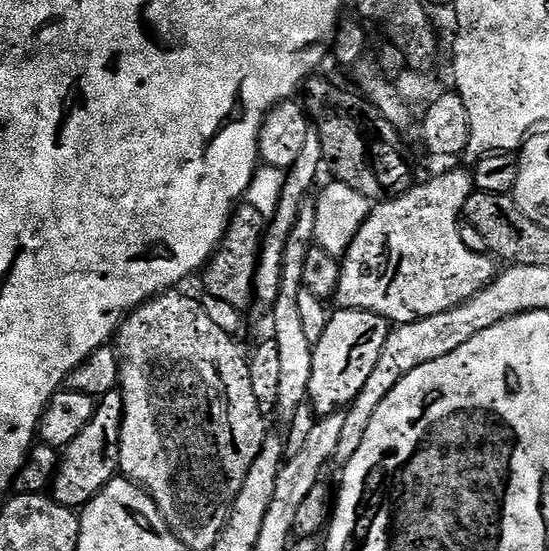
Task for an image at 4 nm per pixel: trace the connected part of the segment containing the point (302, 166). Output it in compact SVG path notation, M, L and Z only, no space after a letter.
M312 127L308 130L305 146L302 147L301 154L295 159L291 168L287 170L285 185L283 185L280 193L277 209L265 228L264 239L260 248L259 263L256 265L253 294L255 300L258 303L260 301L266 307L272 307L279 297L281 279L284 274L286 243L288 242L289 235L293 231L294 223L297 222L302 205L311 194L309 191L313 187L320 169L322 171L322 166L321 135Z

